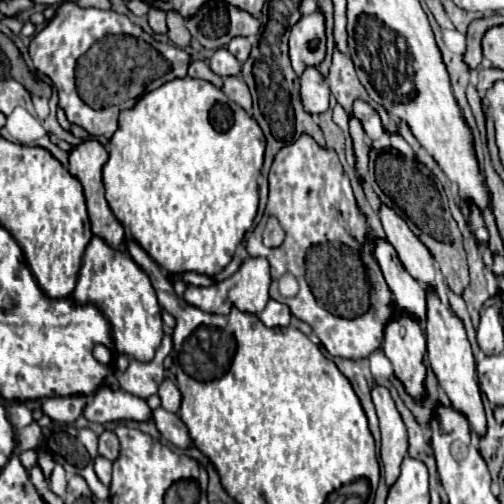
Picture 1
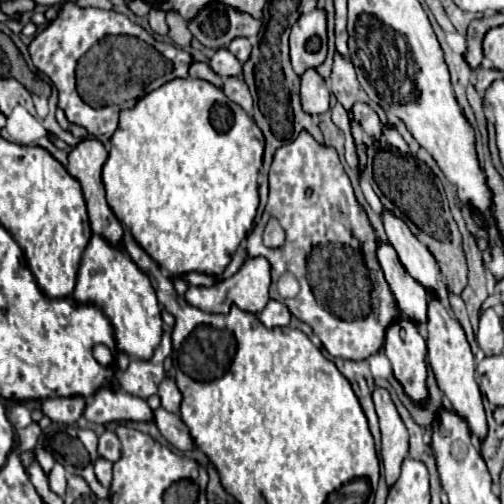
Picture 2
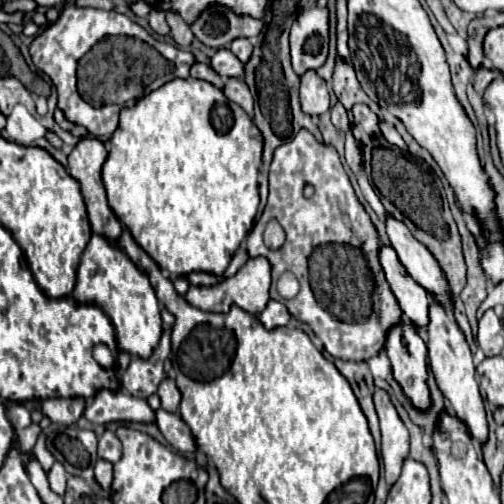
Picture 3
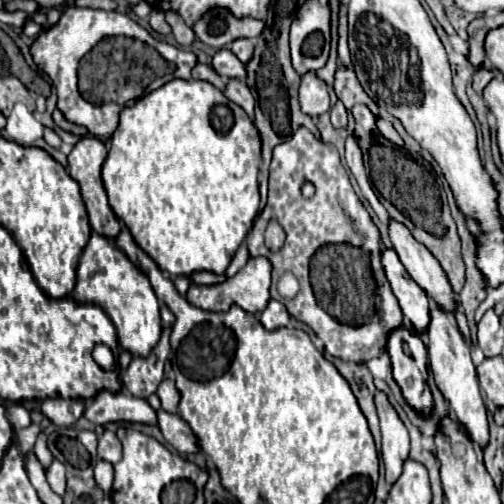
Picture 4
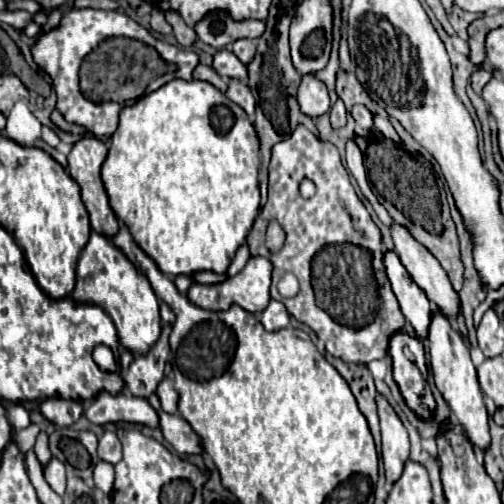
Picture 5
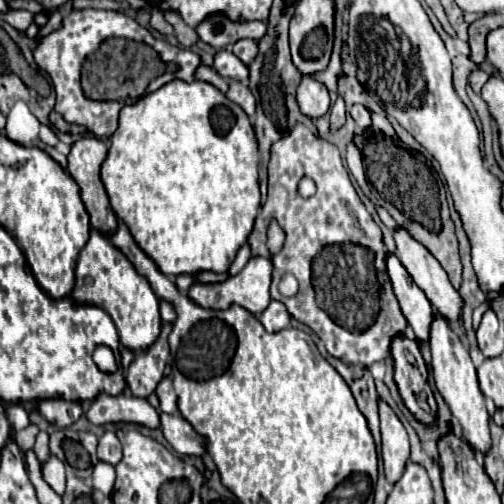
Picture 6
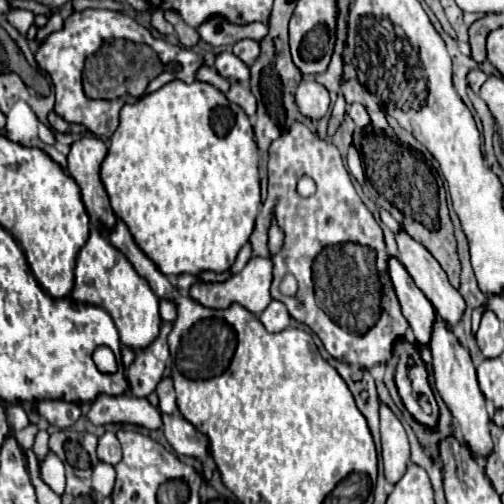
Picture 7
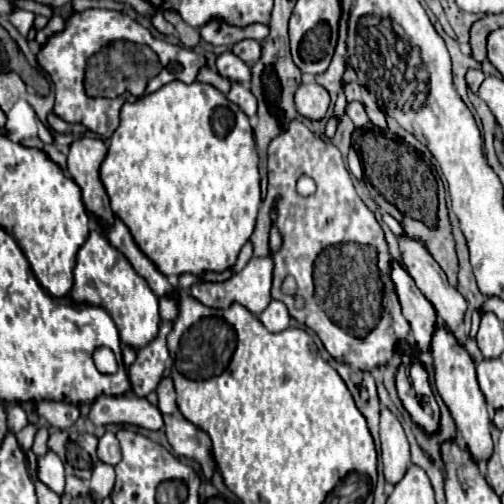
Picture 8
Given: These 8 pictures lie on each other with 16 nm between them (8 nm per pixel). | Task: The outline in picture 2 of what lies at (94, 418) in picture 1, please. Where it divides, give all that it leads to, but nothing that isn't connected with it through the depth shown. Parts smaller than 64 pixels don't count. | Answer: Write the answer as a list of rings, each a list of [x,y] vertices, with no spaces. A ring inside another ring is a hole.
[[[100,388],[94,398],[88,402],[84,410],[86,420],[96,424],[106,422],[120,422],[120,420],[132,420],[132,422],[152,422],[154,412],[146,404],[146,400],[140,400],[138,396],[128,396],[124,390],[110,390]]]

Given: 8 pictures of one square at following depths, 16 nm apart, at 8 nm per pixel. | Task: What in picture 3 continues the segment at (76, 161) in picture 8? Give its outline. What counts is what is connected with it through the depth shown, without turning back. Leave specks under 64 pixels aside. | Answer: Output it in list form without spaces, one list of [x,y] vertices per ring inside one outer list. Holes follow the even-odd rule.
[[[82,138],[74,150],[68,154],[68,172],[72,178],[78,180],[80,188],[82,188],[82,196],[84,196],[84,202],[86,202],[86,210],[88,210],[88,216],[90,216],[90,226],[96,234],[100,236],[106,236],[108,240],[116,242],[118,236],[122,234],[122,226],[118,222],[118,218],[114,216],[112,208],[108,206],[108,200],[106,200],[106,190],[104,190],[104,184],[102,184],[102,176],[100,176],[100,170],[102,170],[102,164],[106,160],[108,152],[104,148],[104,144],[98,140],[98,138]]]

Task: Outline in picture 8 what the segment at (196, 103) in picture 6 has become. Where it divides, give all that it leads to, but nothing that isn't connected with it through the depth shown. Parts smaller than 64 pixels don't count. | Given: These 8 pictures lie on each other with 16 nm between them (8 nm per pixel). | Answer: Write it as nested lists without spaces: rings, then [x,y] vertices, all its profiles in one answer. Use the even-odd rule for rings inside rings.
[[[174,80],[172,84],[166,84],[160,90],[138,98],[136,102],[124,102],[122,112],[120,112],[120,126],[110,136],[108,154],[106,154],[106,158],[100,166],[100,180],[102,180],[102,184],[108,192],[112,212],[128,226],[128,230],[132,232],[138,248],[156,264],[156,268],[164,276],[172,276],[172,274],[180,276],[180,274],[186,274],[186,272],[190,272],[190,274],[224,272],[224,268],[232,268],[236,258],[238,258],[240,248],[252,236],[252,230],[254,230],[254,224],[256,224],[262,202],[258,152],[256,152],[256,144],[254,144],[254,132],[248,124],[248,116],[244,116],[244,112],[240,112],[240,108],[236,108],[236,104],[226,100],[226,96],[220,90],[212,88],[210,84],[202,84],[202,82],[184,84],[184,82]]]

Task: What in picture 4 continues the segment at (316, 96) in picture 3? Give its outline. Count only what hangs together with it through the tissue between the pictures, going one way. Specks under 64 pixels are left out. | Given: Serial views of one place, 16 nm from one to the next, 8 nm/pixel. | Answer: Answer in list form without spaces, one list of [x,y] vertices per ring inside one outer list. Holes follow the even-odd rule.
[[[308,72],[302,76],[302,84],[298,90],[300,108],[304,114],[316,118],[330,110],[330,98],[328,98],[328,86],[314,74]]]

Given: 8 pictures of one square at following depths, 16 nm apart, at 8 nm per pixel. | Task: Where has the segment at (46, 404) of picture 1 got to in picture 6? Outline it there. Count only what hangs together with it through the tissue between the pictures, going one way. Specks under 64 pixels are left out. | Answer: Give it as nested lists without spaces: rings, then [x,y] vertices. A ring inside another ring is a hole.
[[[42,400],[38,404],[38,412],[54,426],[58,428],[68,428],[72,426],[80,414],[82,408],[76,402],[66,402],[66,400]]]

